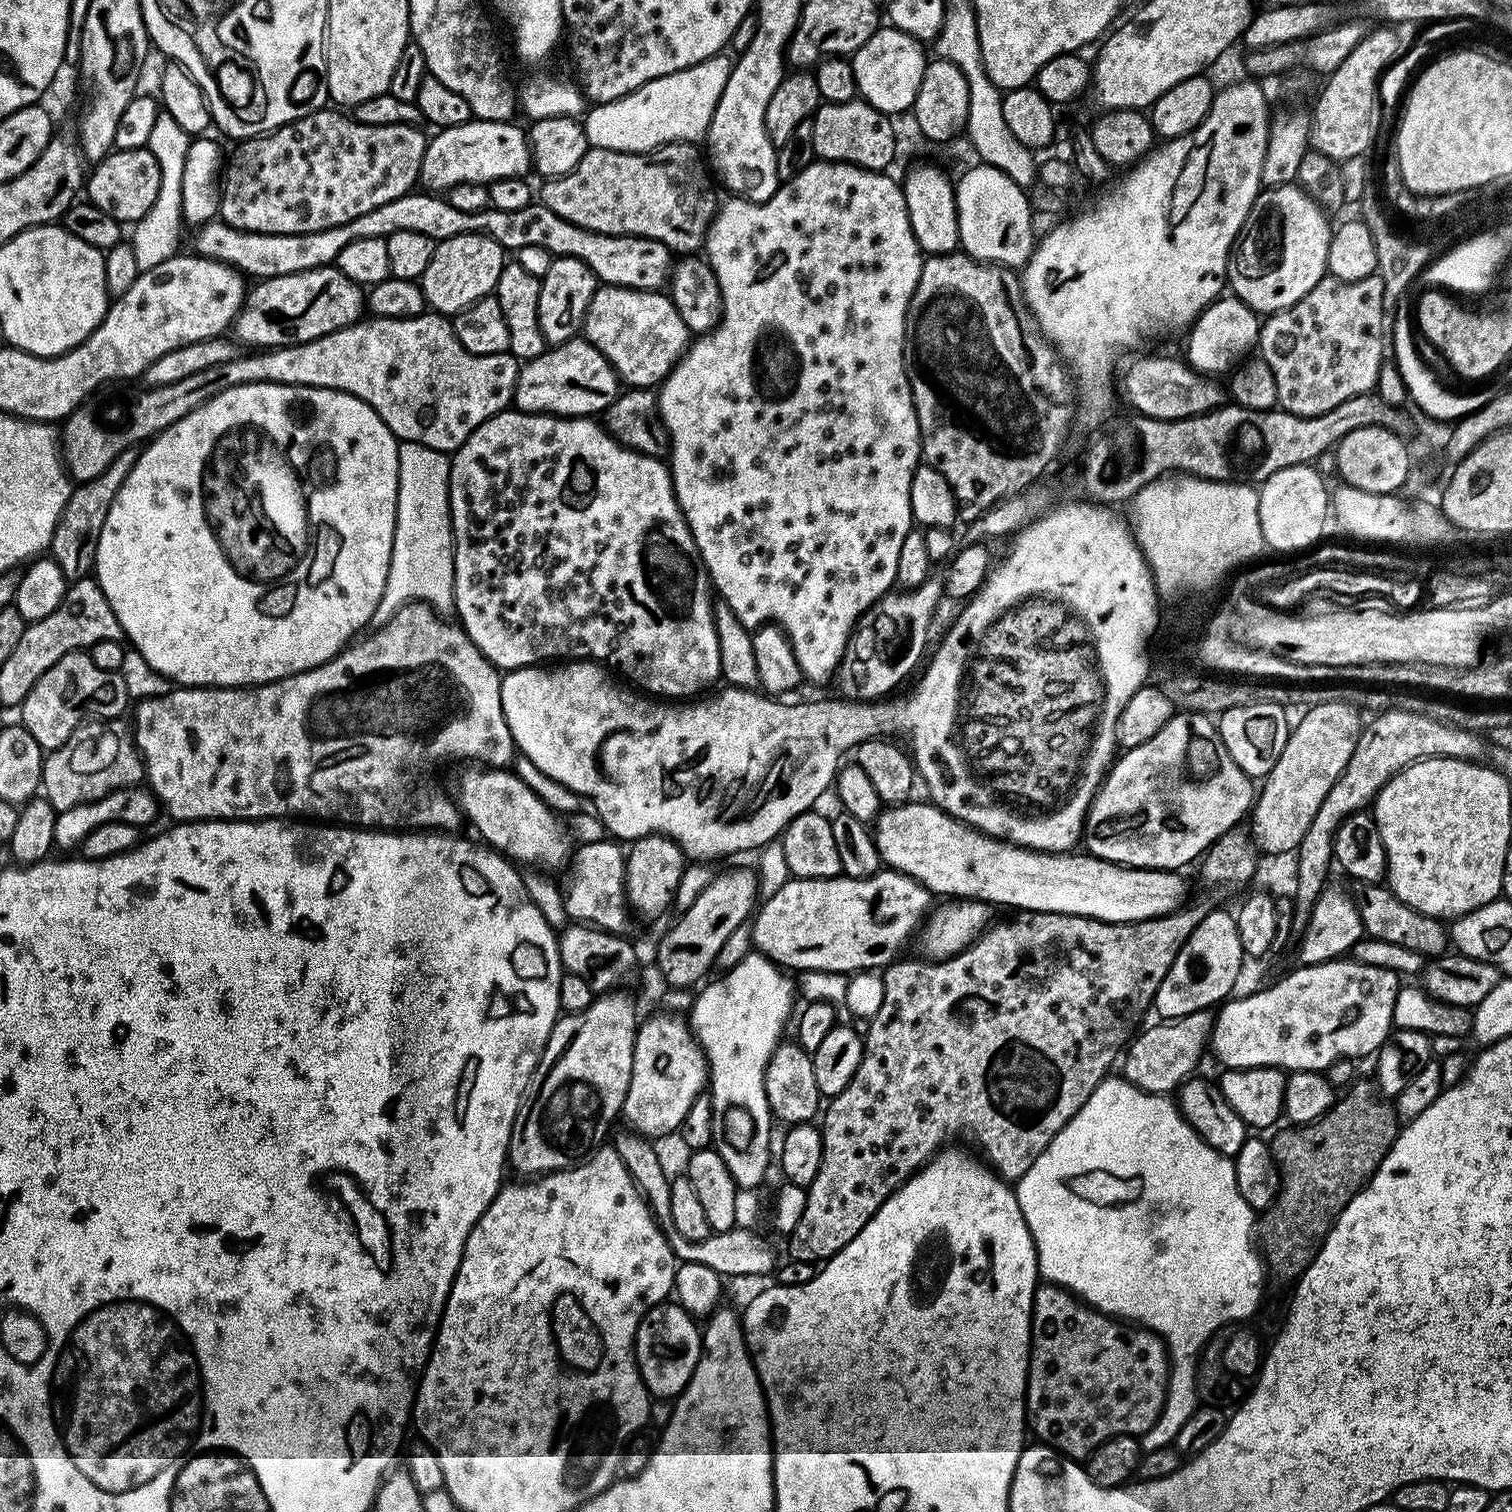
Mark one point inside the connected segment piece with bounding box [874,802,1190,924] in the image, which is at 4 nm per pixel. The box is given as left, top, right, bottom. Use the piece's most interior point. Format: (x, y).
(951, 859)

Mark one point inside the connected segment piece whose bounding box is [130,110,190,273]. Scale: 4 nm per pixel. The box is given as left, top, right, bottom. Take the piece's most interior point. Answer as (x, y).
(155, 238)

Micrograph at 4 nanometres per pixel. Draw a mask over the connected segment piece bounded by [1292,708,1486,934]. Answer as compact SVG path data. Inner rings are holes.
M1399 708L1373 715L1369 720L1372 721L1369 724L1367 721L1360 729L1360 737L1354 746L1354 754L1350 754L1350 762L1346 762L1346 770L1342 770L1330 794L1326 794L1326 802L1318 806L1318 814L1314 814L1310 830L1306 830L1305 836L1302 837L1297 858L1298 892L1294 899L1293 933L1303 934L1306 930L1312 904L1329 883L1328 871L1334 868L1335 834L1348 816L1363 813L1375 801L1382 786L1386 786L1390 778L1397 776L1401 768L1407 768L1419 760L1429 760L1432 756L1455 756L1461 760L1476 762L1481 759L1484 748L1486 749L1486 741L1478 733L1449 728L1420 712L1409 712Z

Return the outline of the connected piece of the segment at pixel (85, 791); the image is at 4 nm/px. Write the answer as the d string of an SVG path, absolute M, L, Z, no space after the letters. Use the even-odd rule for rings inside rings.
M99 718L89 719L66 738L62 746L51 749L45 755L44 769L42 770L42 796L50 802L50 806L57 812L70 810L70 806L85 804L91 800L102 798L119 788L130 788L139 785L145 779L144 761L136 750L136 741L131 727L124 725L123 719L101 720Z

